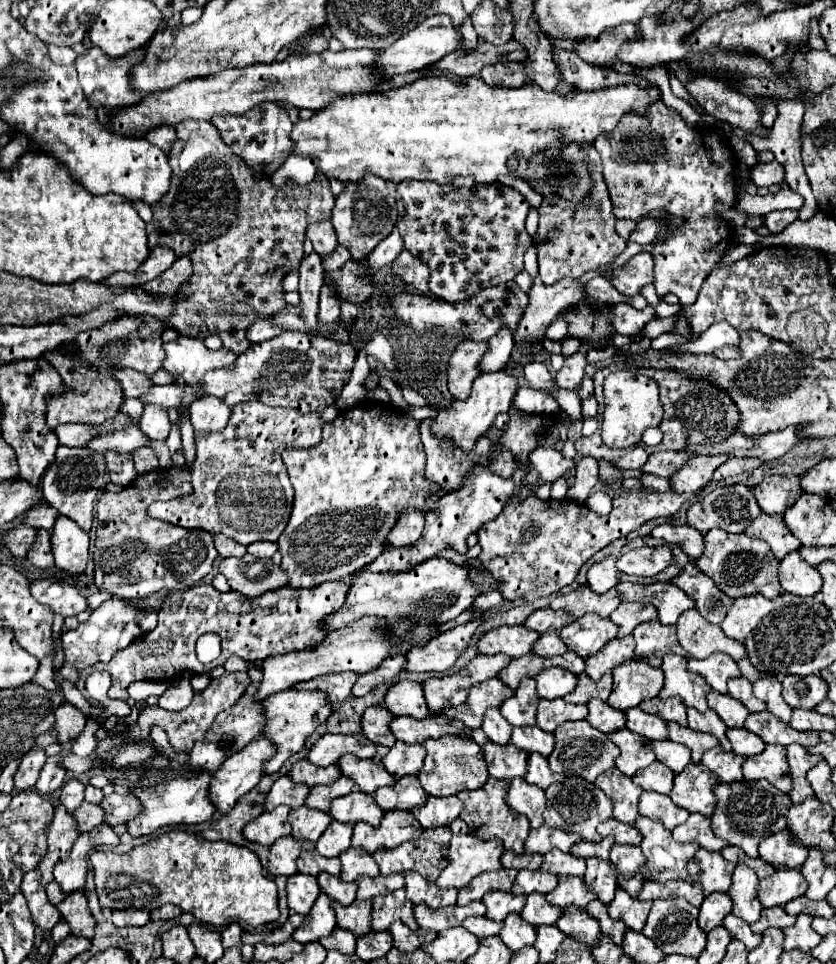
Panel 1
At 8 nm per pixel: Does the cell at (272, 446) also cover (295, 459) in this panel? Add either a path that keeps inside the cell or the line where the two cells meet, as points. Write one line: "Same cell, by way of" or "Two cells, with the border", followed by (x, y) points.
Two cells, with the border (290, 514), (294, 501), (294, 489), (281, 457), (282, 452), (285, 449), (306, 450), (306, 448), (315, 446), (321, 440), (322, 428), (325, 423)

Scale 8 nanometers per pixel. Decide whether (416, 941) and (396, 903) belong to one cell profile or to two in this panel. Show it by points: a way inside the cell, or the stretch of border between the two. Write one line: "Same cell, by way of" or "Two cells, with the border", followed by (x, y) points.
Two cells, with the border (389, 929), (390, 924), (392, 924), (392, 922), (402, 921), (403, 925), (408, 925), (412, 930), (419, 930)

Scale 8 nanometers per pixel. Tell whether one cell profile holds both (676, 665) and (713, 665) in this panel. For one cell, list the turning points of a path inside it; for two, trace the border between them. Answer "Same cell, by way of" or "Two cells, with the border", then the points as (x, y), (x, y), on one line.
Two cells, with the border (689, 658), (688, 670), (690, 672), (700, 674), (700, 676), (703, 676), (704, 680), (706, 680), (706, 682), (710, 684), (710, 686), (713, 689)

